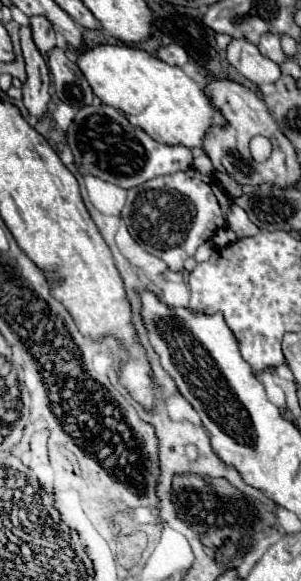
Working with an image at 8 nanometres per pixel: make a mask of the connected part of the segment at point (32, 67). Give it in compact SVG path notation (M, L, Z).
M29 26L21 28L21 48L23 48L23 58L25 58L25 74L27 80L23 82L23 104L29 110L31 116L43 118L49 112L49 70L43 60L43 56L37 52L31 40L31 30Z

